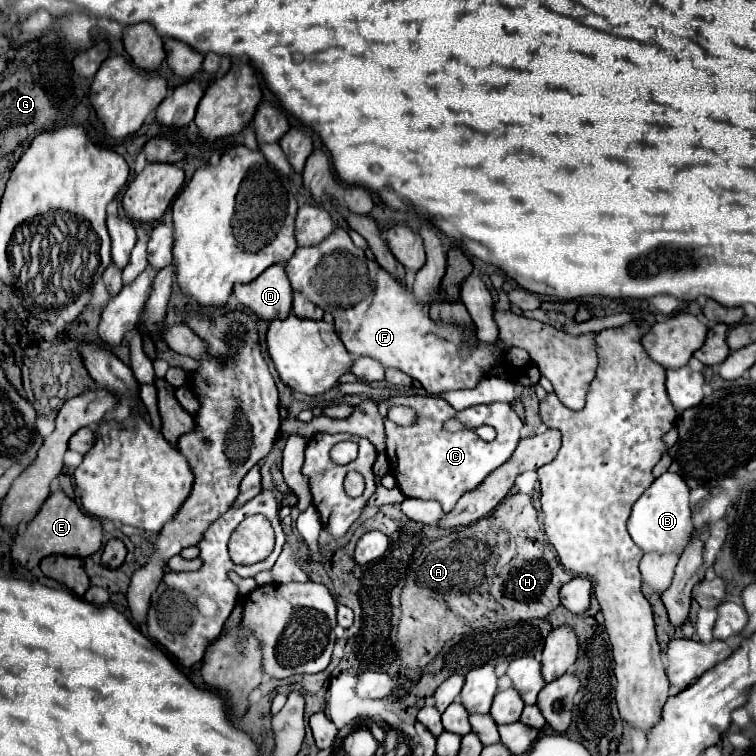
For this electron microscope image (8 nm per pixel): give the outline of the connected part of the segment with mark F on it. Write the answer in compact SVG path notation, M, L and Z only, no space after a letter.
M335 228L317 246L297 248L291 260L285 264L285 272L293 292L303 292L303 296L307 296L323 312L333 314L335 332L339 334L341 342L353 358L371 356L373 360L379 360L385 368L397 368L409 374L413 380L419 380L429 394L475 388L475 384L483 376L497 376L505 372L505 364L501 364L493 354L495 344L479 342L475 348L471 348L465 344L465 336L459 326L435 324L429 318L429 312L423 310L421 304L415 300L413 292L397 280L391 280L391 276L381 266L377 266L375 260L367 260L365 252L351 242L349 234L343 228Z

